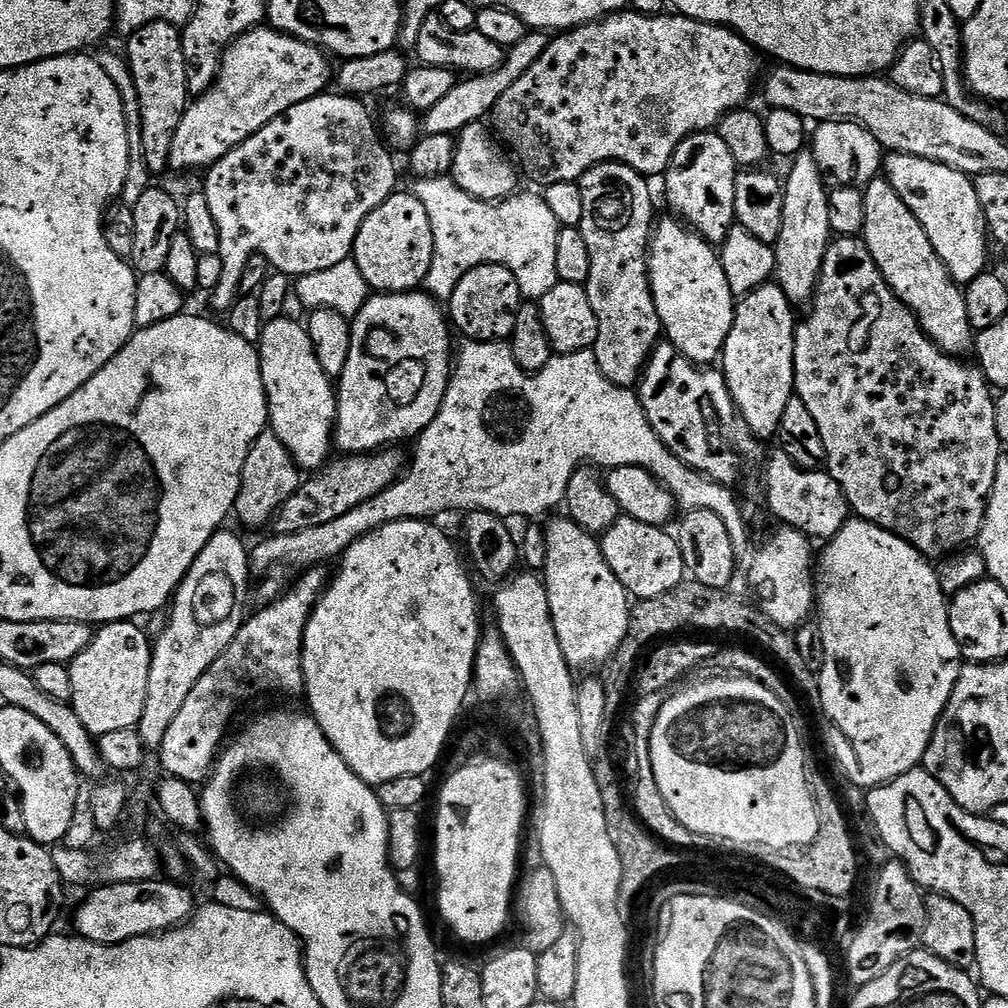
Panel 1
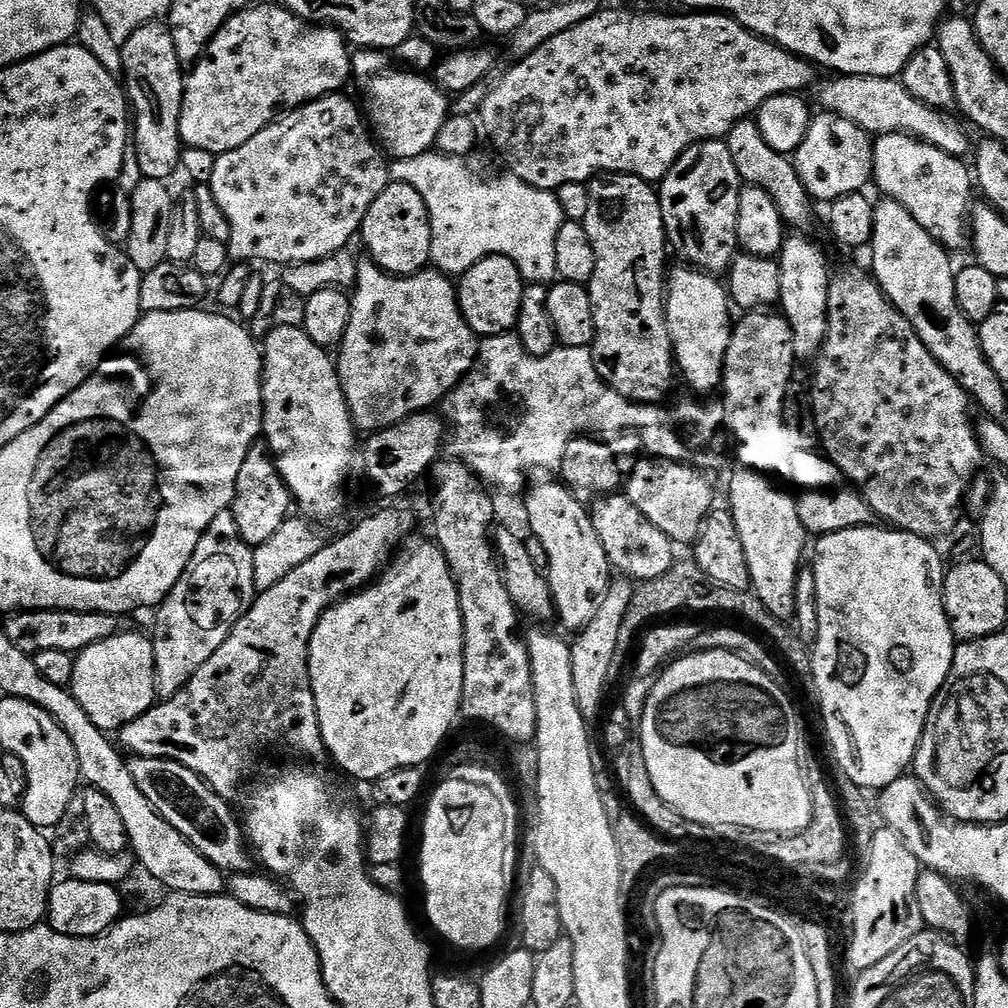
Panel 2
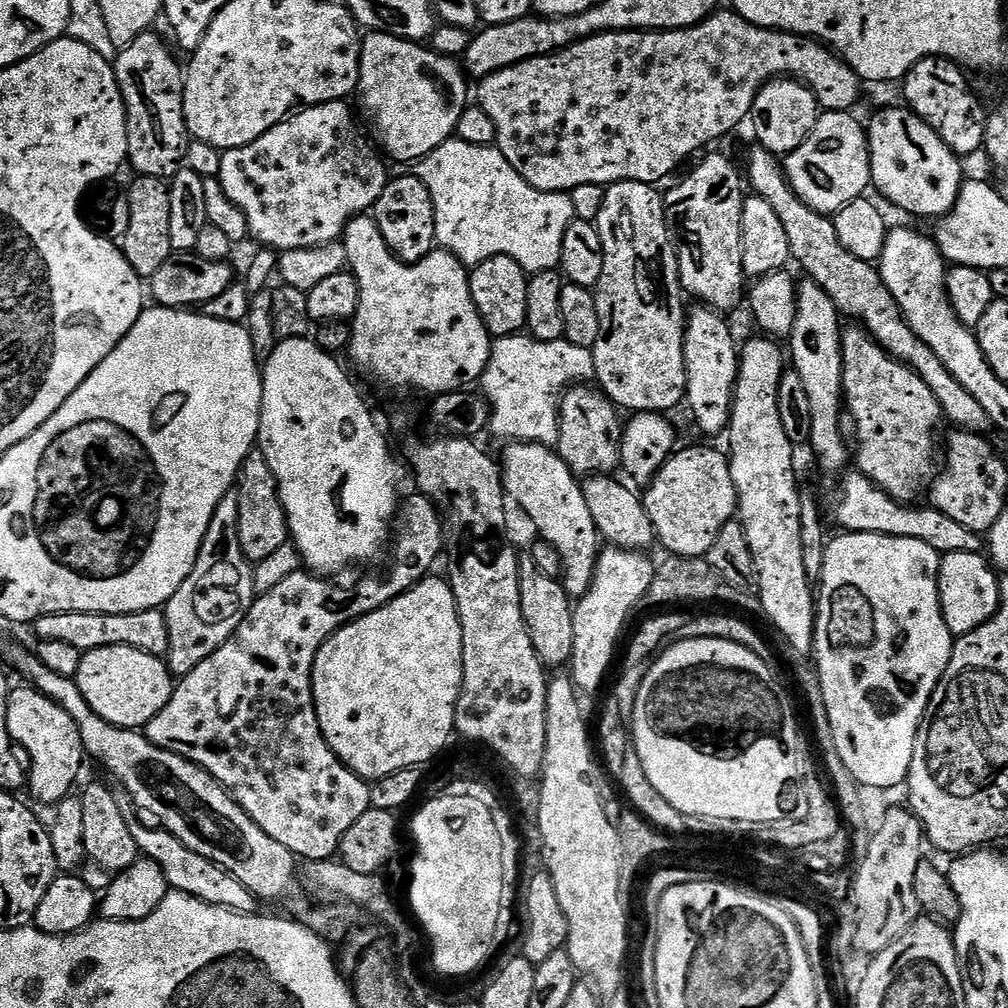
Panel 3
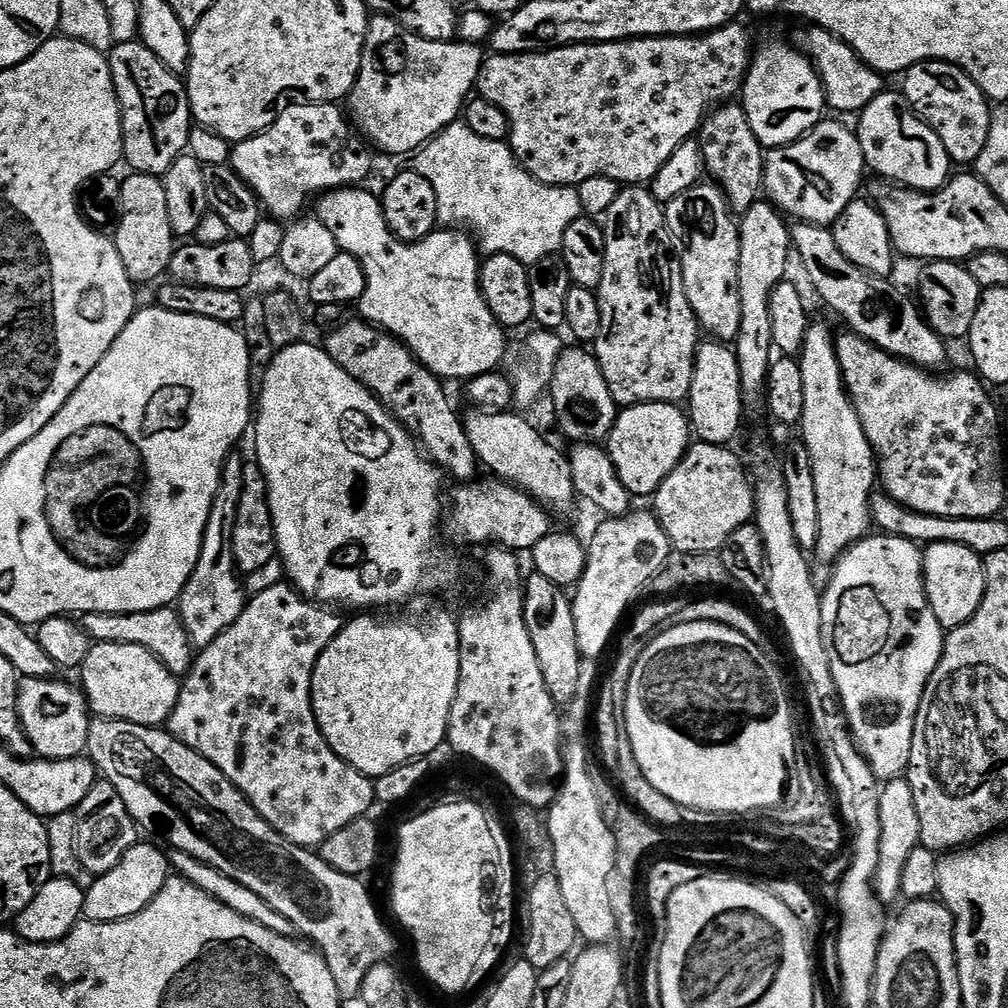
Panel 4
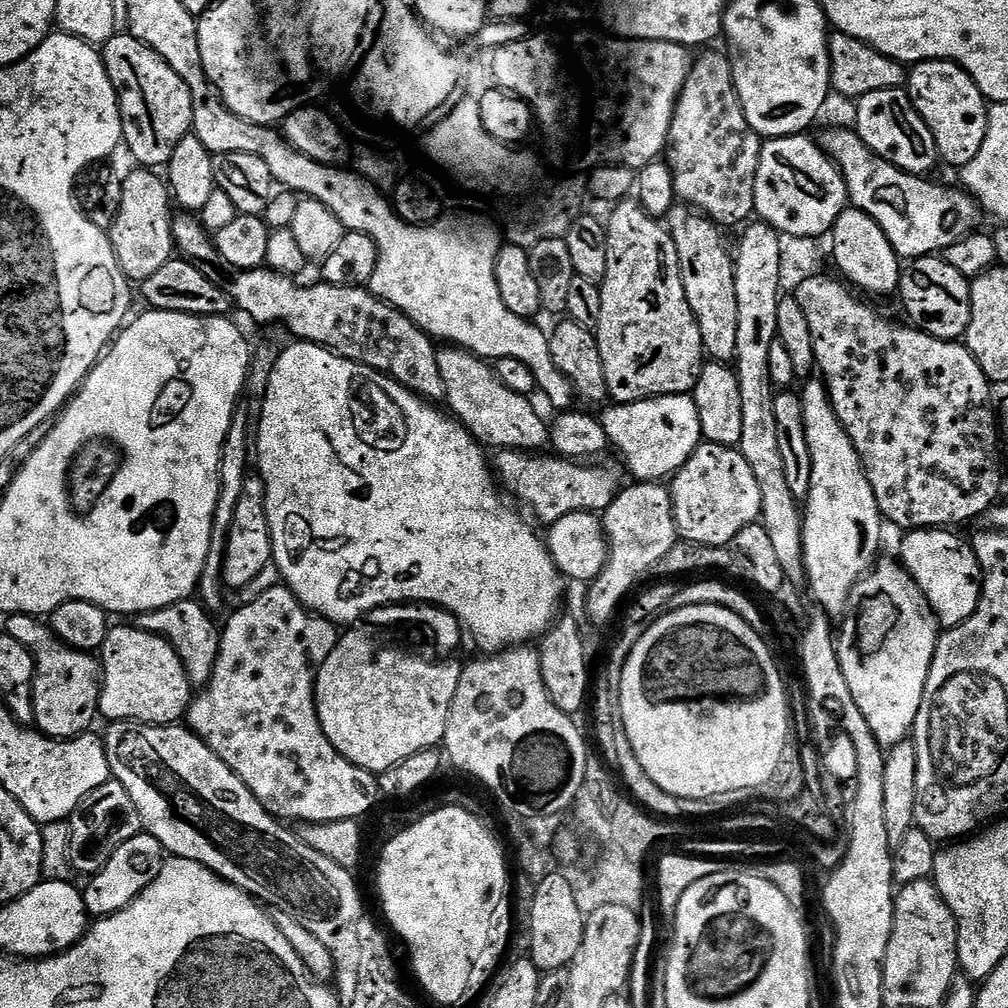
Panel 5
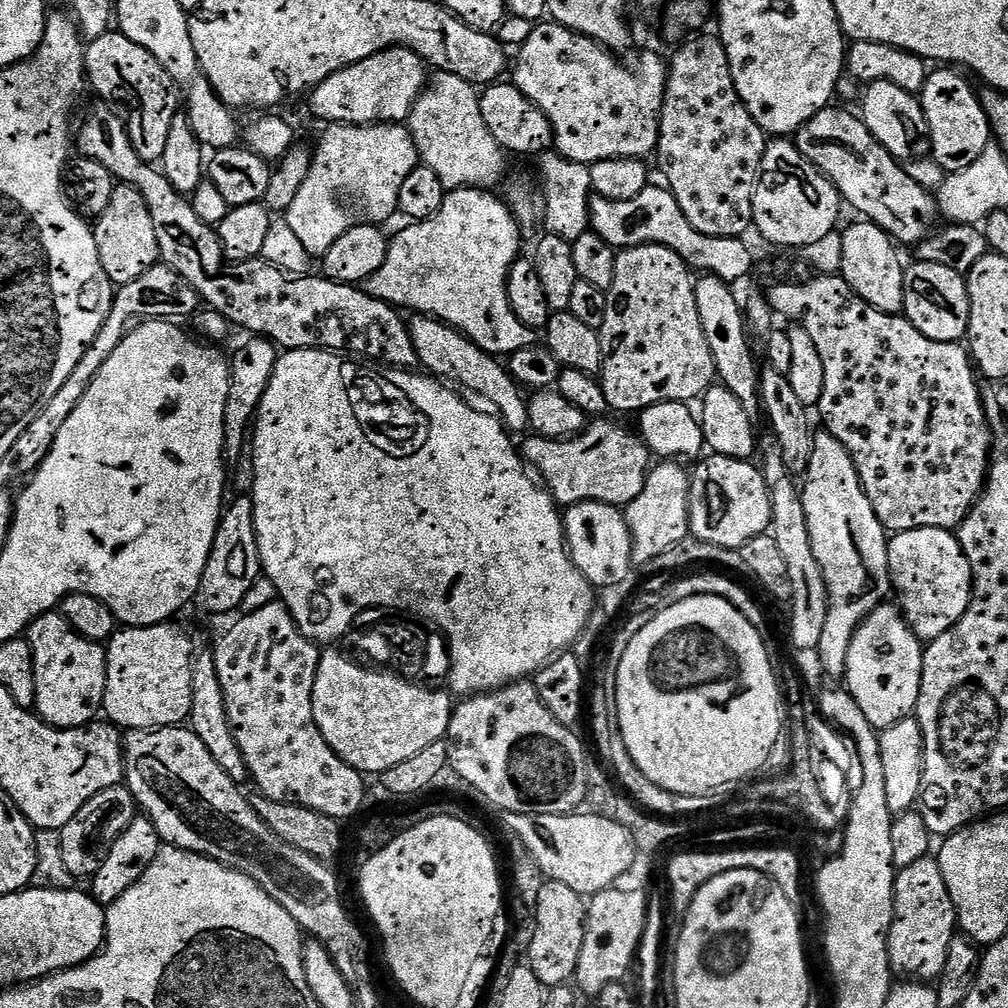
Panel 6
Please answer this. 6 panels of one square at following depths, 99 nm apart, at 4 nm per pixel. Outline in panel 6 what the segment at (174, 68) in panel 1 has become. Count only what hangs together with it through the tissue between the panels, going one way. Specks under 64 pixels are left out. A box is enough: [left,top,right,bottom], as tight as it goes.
[84,30,182,161]

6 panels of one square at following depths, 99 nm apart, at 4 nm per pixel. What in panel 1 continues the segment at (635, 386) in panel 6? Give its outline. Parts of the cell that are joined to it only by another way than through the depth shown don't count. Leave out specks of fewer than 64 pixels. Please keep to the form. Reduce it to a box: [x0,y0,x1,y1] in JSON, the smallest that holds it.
[578,162,662,388]

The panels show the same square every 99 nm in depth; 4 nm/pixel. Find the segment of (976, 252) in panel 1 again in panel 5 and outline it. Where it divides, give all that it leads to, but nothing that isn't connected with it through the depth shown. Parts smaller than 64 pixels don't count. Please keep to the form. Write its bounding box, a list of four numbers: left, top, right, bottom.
[854,88,941,177]

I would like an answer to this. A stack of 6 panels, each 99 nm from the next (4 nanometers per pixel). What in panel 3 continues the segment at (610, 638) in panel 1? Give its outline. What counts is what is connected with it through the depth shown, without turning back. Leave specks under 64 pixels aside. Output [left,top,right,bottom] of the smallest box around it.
[502,442,602,596]

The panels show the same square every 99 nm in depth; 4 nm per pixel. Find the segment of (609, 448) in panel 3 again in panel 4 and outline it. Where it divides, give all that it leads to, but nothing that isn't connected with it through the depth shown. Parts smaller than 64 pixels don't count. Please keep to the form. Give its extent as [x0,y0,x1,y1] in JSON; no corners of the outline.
[551,346,618,442]

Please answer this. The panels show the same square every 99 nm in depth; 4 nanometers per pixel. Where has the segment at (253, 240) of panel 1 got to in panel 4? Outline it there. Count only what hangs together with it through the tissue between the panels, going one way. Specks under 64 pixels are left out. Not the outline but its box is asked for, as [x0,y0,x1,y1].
[230,104,372,222]

